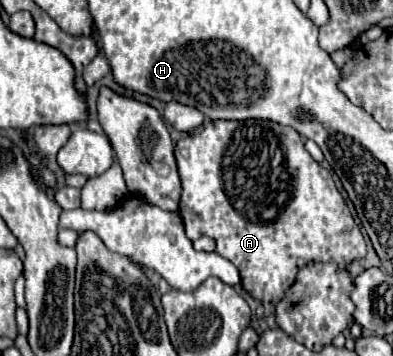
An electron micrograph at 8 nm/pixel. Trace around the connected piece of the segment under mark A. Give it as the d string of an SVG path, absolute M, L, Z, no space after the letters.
M249 119L249 121L209 121L205 125L203 131L191 135L191 137L185 137L177 143L175 147L175 157L177 157L177 167L179 167L179 175L181 175L181 185L183 185L183 195L181 195L181 217L183 217L183 223L185 223L185 231L187 231L187 237L191 241L195 241L197 237L201 235L207 235L211 237L215 243L217 243L217 253L225 259L229 259L241 273L241 287L243 291L247 291L253 299L261 301L261 303L279 303L285 295L285 291L293 285L295 281L295 275L297 275L297 269L305 267L309 261L323 261L323 263L329 263L329 261L335 261L339 263L341 267L347 267L351 265L355 259L361 259L365 253L367 253L367 247L365 247L365 239L359 231L359 227L355 225L341 193L337 191L335 187L335 181L331 177L331 173L321 167L311 155L309 151L305 149L303 145L303 139L301 135L291 129L291 127L283 127L279 123L273 123L273 121L255 121L255 119Z

